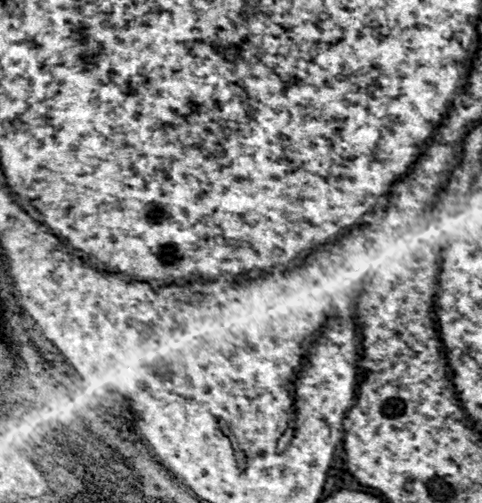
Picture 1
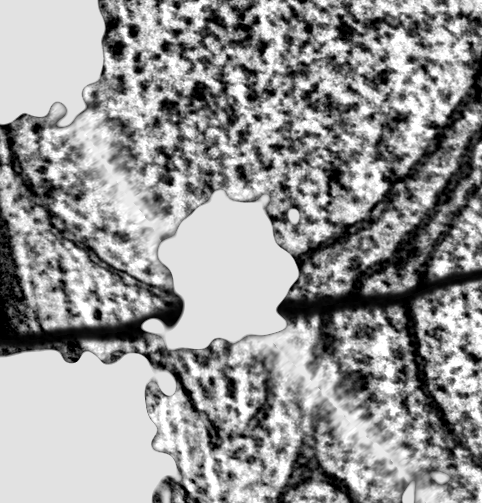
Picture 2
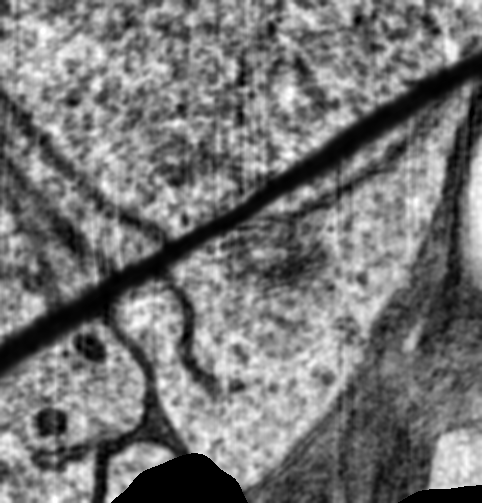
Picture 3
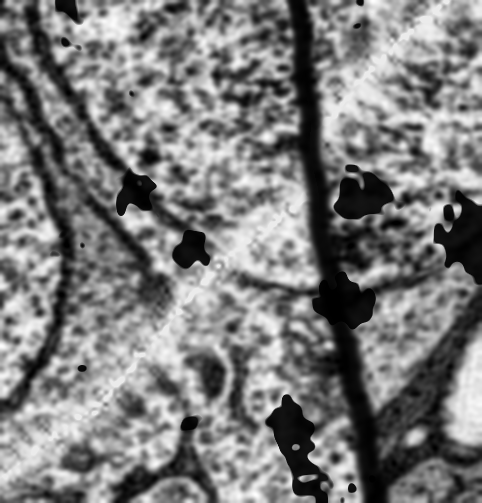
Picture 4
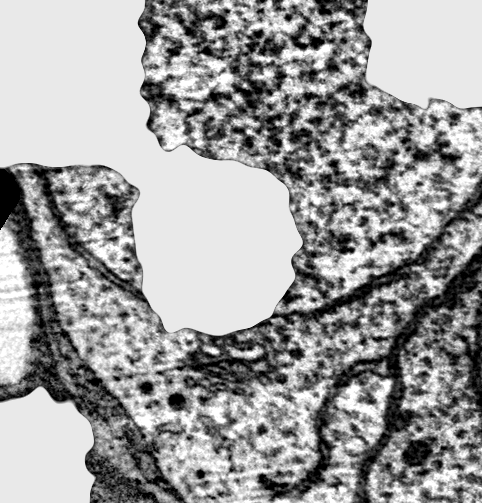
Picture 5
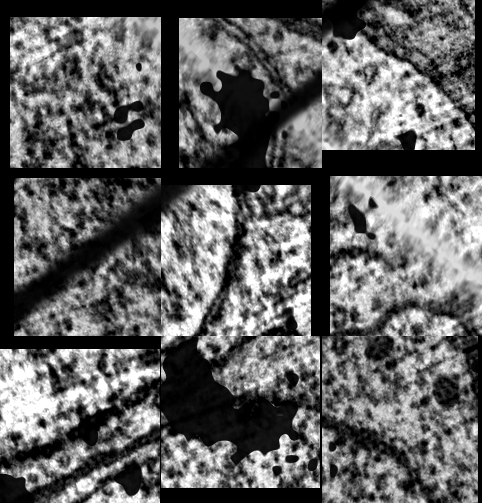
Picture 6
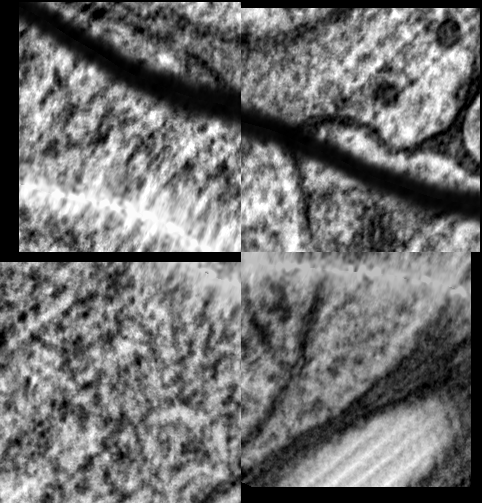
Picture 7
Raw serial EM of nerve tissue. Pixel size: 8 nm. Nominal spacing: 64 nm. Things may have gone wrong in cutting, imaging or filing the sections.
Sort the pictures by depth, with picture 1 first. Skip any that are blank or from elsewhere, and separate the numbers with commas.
1, 2, 5, 3, 6, 7, 4

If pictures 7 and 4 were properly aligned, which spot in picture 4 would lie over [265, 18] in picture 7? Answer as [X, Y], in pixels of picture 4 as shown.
[50, 277]

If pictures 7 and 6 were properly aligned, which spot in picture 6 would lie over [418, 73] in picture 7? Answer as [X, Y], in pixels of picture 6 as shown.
[413, 359]

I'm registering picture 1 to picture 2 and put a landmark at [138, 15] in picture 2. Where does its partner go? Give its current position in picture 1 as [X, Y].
[128, 42]

